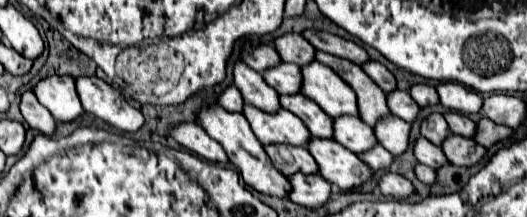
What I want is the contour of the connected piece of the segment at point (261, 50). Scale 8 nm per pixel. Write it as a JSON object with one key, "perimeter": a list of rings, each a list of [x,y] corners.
{"perimeter":[[[244,42],[240,58],[242,58],[242,62],[246,62],[256,72],[264,72],[266,68],[272,68],[272,66],[280,64],[278,52],[272,50],[272,46],[268,46],[268,44]]]}

